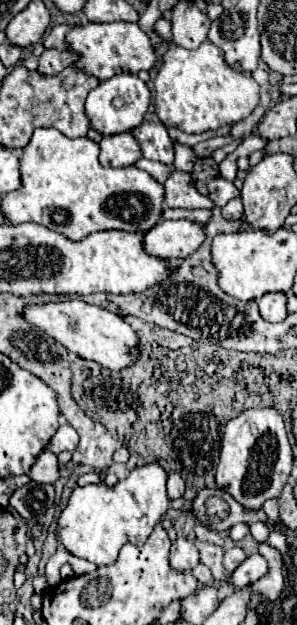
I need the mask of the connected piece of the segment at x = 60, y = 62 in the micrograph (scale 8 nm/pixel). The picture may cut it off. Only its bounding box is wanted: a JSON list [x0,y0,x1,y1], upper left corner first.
[38,50,78,76]

